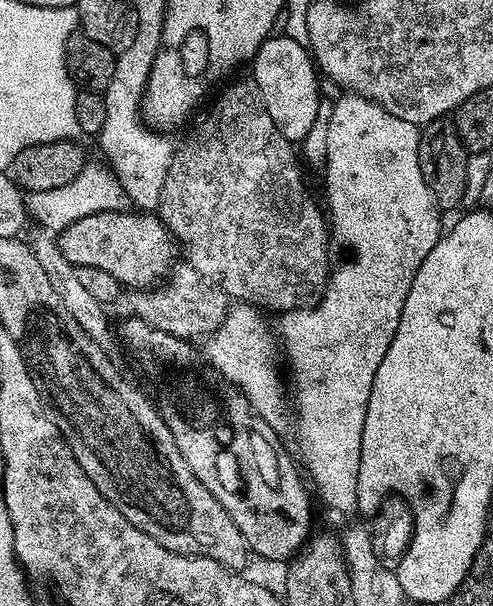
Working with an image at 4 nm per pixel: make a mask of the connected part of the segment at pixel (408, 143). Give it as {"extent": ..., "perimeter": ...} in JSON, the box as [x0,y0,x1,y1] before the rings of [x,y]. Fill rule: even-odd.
{"extent":[282,93,442,514],"perimeter":[[[348,93],[348,94],[347,94],[347,95],[344,95],[344,96],[343,96],[343,97],[341,97],[341,99],[340,99],[340,100],[338,100],[338,101],[336,101],[336,102],[335,102],[335,105],[334,105],[334,107],[333,107],[333,115],[332,115],[332,116],[331,116],[331,118],[330,118],[330,125],[329,125],[329,130],[328,130],[328,132],[327,132],[327,152],[326,152],[326,159],[325,159],[325,163],[324,163],[324,165],[323,165],[323,168],[322,168],[322,174],[324,174],[324,193],[325,193],[325,195],[326,195],[326,196],[328,196],[328,205],[327,205],[327,204],[326,204],[326,217],[327,217],[327,220],[328,220],[328,221],[329,221],[329,222],[330,222],[330,241],[331,241],[331,244],[332,244],[332,245],[333,245],[333,246],[335,246],[335,248],[336,248],[336,245],[337,245],[337,247],[338,247],[338,248],[340,248],[340,253],[341,253],[341,255],[342,255],[342,256],[344,256],[344,262],[342,262],[342,263],[341,263],[341,265],[340,265],[340,266],[338,266],[338,267],[337,267],[337,269],[336,269],[336,266],[335,266],[335,268],[333,268],[333,269],[332,269],[332,270],[331,270],[331,273],[330,273],[330,276],[329,276],[329,278],[328,278],[328,284],[327,284],[327,285],[325,285],[325,286],[324,286],[324,288],[323,288],[323,290],[322,290],[322,296],[321,296],[321,297],[320,297],[320,298],[319,298],[319,300],[317,300],[317,301],[316,301],[316,302],[315,302],[315,304],[313,304],[313,305],[312,305],[312,306],[311,306],[311,307],[301,307],[301,308],[299,308],[299,309],[289,309],[289,310],[288,310],[288,312],[287,312],[287,313],[285,313],[285,314],[283,314],[283,317],[282,317],[282,321],[284,321],[284,349],[285,349],[285,351],[286,351],[286,352],[288,352],[288,365],[289,365],[289,367],[290,367],[290,368],[292,368],[292,385],[293,385],[293,387],[294,387],[294,388],[296,388],[296,437],[297,437],[297,439],[298,439],[298,440],[300,440],[300,457],[301,457],[301,458],[300,458],[300,457],[299,457],[299,460],[300,460],[300,461],[301,461],[301,462],[302,462],[302,465],[303,465],[303,461],[302,461],[302,460],[304,460],[304,465],[305,465],[305,466],[304,466],[304,465],[303,465],[303,468],[304,468],[304,469],[305,469],[305,470],[306,470],[306,473],[307,473],[307,469],[306,469],[306,468],[308,468],[308,473],[309,473],[309,474],[308,474],[308,473],[307,473],[307,476],[308,476],[308,477],[309,477],[309,478],[310,478],[310,481],[311,481],[311,477],[310,477],[310,476],[312,476],[312,481],[313,481],[313,482],[312,482],[312,481],[311,481],[311,484],[312,484],[312,485],[313,485],[313,486],[314,486],[314,489],[315,489],[315,485],[314,485],[314,484],[316,484],[316,489],[317,489],[317,491],[318,491],[318,492],[320,492],[320,497],[321,497],[321,499],[322,499],[322,500],[324,500],[324,501],[325,501],[325,503],[326,503],[326,504],[328,504],[328,505],[329,505],[329,507],[330,507],[330,508],[332,508],[332,509],[333,509],[333,511],[334,511],[334,512],[336,512],[336,513],[353,513],[353,514],[355,514],[355,513],[356,513],[356,512],[357,512],[357,507],[356,507],[356,504],[357,504],[357,503],[358,503],[358,463],[359,463],[359,462],[360,462],[360,460],[361,460],[361,459],[362,459],[362,427],[363,427],[363,426],[364,426],[364,424],[365,424],[365,423],[366,423],[366,407],[367,407],[367,406],[368,406],[368,404],[369,404],[369,403],[370,403],[370,387],[374,387],[374,375],[378,375],[378,366],[380,366],[380,365],[381,365],[381,363],[382,363],[382,358],[383,358],[383,357],[385,357],[385,356],[386,356],[386,351],[387,351],[387,350],[388,350],[388,349],[389,349],[389,347],[390,347],[390,343],[391,343],[391,342],[392,342],[392,340],[393,340],[393,339],[394,339],[394,331],[398,331],[398,319],[402,319],[402,303],[406,303],[406,295],[410,295],[410,283],[414,283],[414,275],[418,275],[418,267],[422,267],[422,259],[426,259],[426,255],[430,255],[430,251],[434,251],[434,243],[438,243],[438,239],[439,239],[439,238],[440,238],[440,237],[441,237],[441,235],[442,235],[442,225],[441,225],[441,229],[440,229],[440,216],[442,216],[442,210],[441,210],[441,208],[440,208],[440,206],[439,206],[439,205],[437,205],[437,204],[436,204],[436,200],[435,200],[435,199],[434,199],[434,195],[433,195],[433,194],[432,194],[432,192],[431,192],[431,191],[430,191],[430,187],[429,187],[429,186],[428,186],[428,184],[427,184],[427,183],[426,183],[426,179],[425,179],[425,178],[424,178],[424,176],[423,176],[423,175],[422,175],[422,167],[421,167],[421,166],[420,166],[420,134],[421,134],[421,130],[420,130],[420,129],[419,129],[419,128],[418,128],[418,127],[417,127],[417,125],[415,125],[415,124],[414,124],[414,123],[406,123],[406,119],[398,119],[398,115],[390,115],[390,111],[386,111],[386,110],[385,110],[385,109],[384,109],[384,108],[383,108],[383,107],[382,107],[382,106],[381,106],[381,105],[379,105],[379,104],[378,104],[378,103],[374,103],[374,102],[373,102],[373,101],[371,101],[371,100],[370,100],[370,99],[366,99],[366,98],[365,98],[365,97],[360,97],[360,96],[359,96],[359,95],[358,95],[358,94],[357,94],[357,93]]]}

